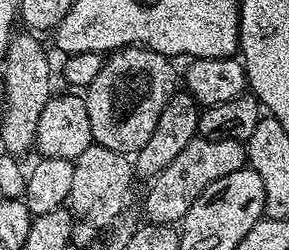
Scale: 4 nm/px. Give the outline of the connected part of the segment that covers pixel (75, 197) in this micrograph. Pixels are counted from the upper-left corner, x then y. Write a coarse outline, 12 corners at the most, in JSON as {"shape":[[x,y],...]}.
{"shape":[[92,144],[73,159],[67,206],[114,227],[137,183],[132,159]]}

